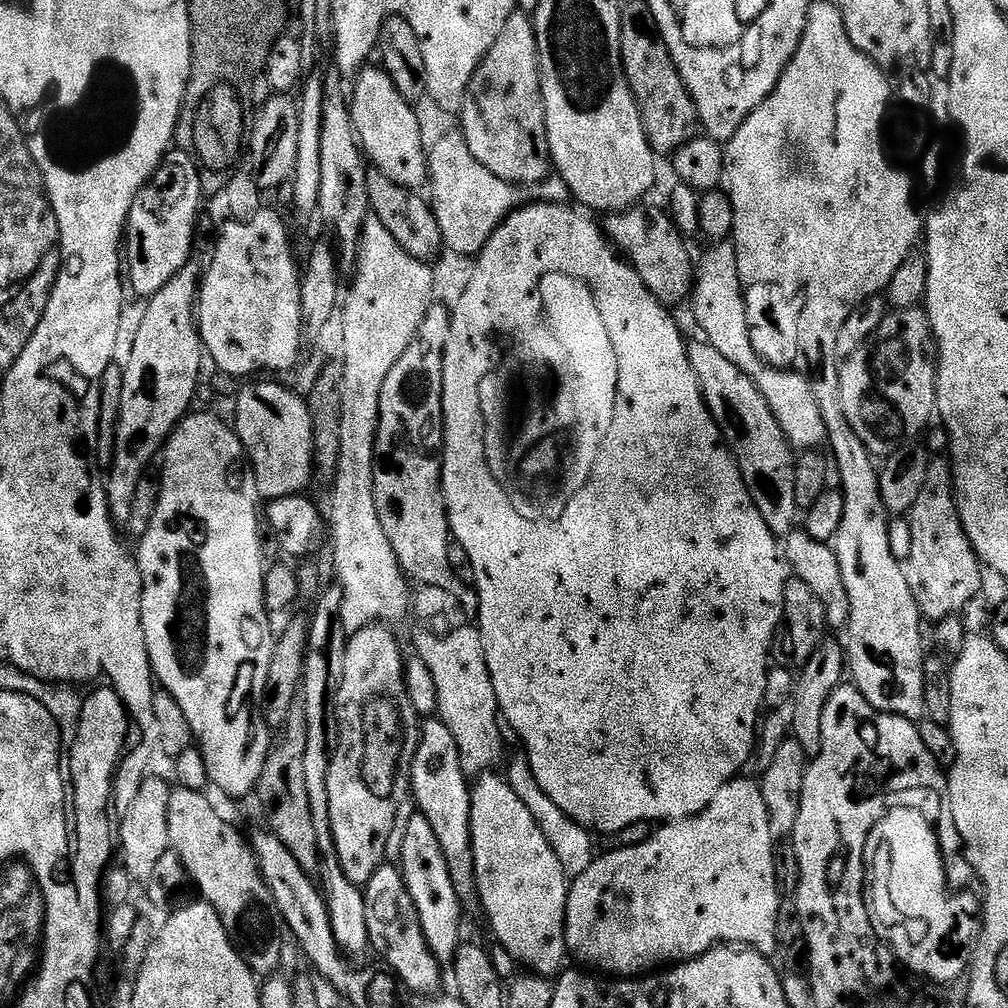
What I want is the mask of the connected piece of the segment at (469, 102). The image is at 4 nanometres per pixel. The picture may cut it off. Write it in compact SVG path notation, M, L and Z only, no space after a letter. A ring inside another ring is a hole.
M519 10L506 18L506 26L502 26L502 34L490 46L476 73L468 83L463 104L459 105L459 131L464 137L470 154L479 164L486 166L490 174L502 178L507 184L523 184L536 186L539 180L550 176L550 157L548 155L548 135L546 134L546 118L544 117L544 99L540 93L540 63L536 57L536 30L529 13Z

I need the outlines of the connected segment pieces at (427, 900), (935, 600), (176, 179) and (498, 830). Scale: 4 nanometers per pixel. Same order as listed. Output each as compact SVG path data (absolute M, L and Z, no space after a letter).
M415 812L408 820L406 830L400 835L398 842L401 854L398 859L404 878L404 886L415 904L416 917L423 930L428 949L441 965L449 965L460 945L460 904L461 897L456 892L449 876L448 863L437 835L424 815Z
M922 482L922 490L918 490L918 498L907 521L910 526L910 554L902 567L906 574L906 586L910 586L914 594L921 617L935 622L963 613L963 608L979 594L985 573L970 546L970 538L966 538L952 484Z
M172 150L161 160L148 183L132 200L122 241L126 257L126 280L143 298L151 298L170 278L189 263L192 235L196 232L196 211L200 208L200 176L197 165L186 152Z
M484 774L471 785L472 805L470 806L470 838L472 839L472 866L476 875L476 896L480 904L484 907L484 912L488 915L488 924L492 927L492 932L496 935L496 940L517 960L520 964L525 964L525 969L531 970L535 975L545 978L552 978L565 967L564 956L566 957L566 941L564 939L564 915L568 905L568 889L570 880L564 875L562 863L555 857L554 850L550 848L546 835L534 820L534 815L526 808L522 799L518 798L514 790L509 786L507 779L503 775Z

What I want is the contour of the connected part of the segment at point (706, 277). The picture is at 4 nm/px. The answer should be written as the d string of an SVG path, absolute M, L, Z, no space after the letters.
M720 242L705 254L699 257L694 268L694 279L690 289L690 305L692 304L692 316L696 324L705 332L707 343L712 344L718 350L718 354L732 356L735 353L736 344L742 346L748 344L748 319L746 318L746 306L744 305L744 288L738 278L738 266L736 265L736 250L731 243Z

